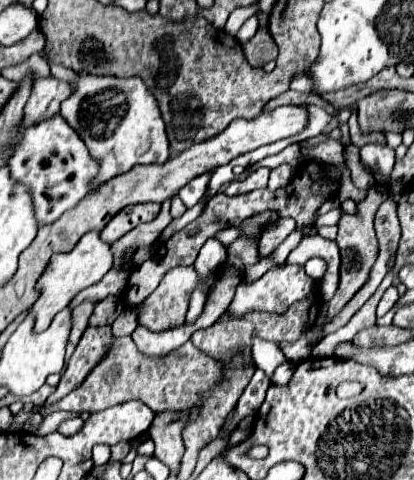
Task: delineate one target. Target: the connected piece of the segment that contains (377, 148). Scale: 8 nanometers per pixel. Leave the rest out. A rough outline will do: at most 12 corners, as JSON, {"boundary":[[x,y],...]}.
{"boundary":[[365,144],[361,160],[385,176],[395,164],[387,144]]}

